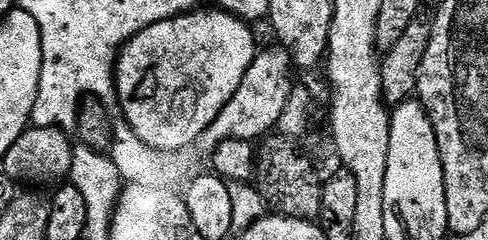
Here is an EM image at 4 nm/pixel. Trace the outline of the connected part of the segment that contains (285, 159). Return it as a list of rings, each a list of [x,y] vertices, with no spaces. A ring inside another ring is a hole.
[[[272,134],[259,145],[256,154],[255,187],[273,213],[315,221],[322,206],[322,176],[316,173],[312,160],[291,136]]]

